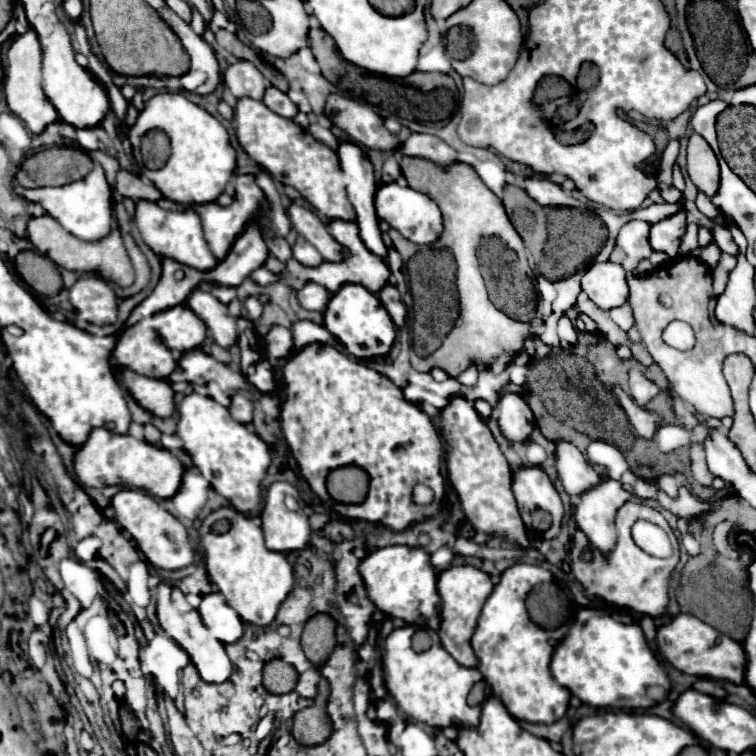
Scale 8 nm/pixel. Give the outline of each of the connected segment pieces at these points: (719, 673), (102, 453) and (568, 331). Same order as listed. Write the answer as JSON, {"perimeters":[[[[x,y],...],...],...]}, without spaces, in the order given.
{"perimeters":[[[[690,614],[674,616],[668,624],[658,628],[656,644],[658,644],[658,650],[666,656],[666,660],[674,668],[678,668],[686,674],[702,676],[702,678],[730,680],[734,684],[744,682],[744,666],[746,666],[744,648],[736,640],[716,632],[712,626],[704,624],[696,616],[690,616]]],[[[94,428],[90,438],[80,446],[74,458],[74,472],[82,486],[86,488],[104,488],[104,486],[134,486],[146,490],[156,498],[172,498],[184,476],[184,464],[166,448],[148,444],[146,440],[136,440],[130,434],[114,434],[106,428]]],[[[564,314],[560,320],[558,320],[558,336],[560,336],[560,342],[562,342],[562,348],[570,348],[574,342],[576,342],[576,330],[572,326],[572,322],[568,320],[568,316]]]]}

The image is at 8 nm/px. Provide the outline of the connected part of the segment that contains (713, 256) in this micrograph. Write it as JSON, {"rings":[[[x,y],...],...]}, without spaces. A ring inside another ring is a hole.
{"rings":[[[711,242],[707,246],[701,248],[700,259],[706,266],[714,269],[720,260],[721,254],[721,250],[718,246],[714,242]]]}

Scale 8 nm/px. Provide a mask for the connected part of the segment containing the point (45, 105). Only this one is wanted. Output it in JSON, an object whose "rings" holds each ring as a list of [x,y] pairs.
{"rings":[[[28,30],[26,34],[18,36],[8,50],[8,68],[6,68],[4,86],[2,86],[10,112],[16,114],[32,134],[40,134],[48,124],[58,120],[56,108],[50,104],[50,100],[42,92],[40,62],[42,62],[42,50],[40,50],[38,36],[36,32]]]}

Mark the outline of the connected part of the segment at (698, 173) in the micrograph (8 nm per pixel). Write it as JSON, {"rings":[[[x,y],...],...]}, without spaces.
{"rings":[[[700,134],[690,136],[686,148],[686,162],[688,162],[688,176],[694,182],[694,186],[708,198],[712,198],[718,190],[720,168],[712,148]]]}

